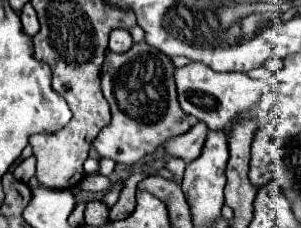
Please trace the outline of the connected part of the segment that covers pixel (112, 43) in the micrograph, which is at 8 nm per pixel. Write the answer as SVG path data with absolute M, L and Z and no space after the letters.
M113 30L111 36L109 36L109 50L111 52L127 52L131 48L133 40L131 40L131 34L127 30Z

